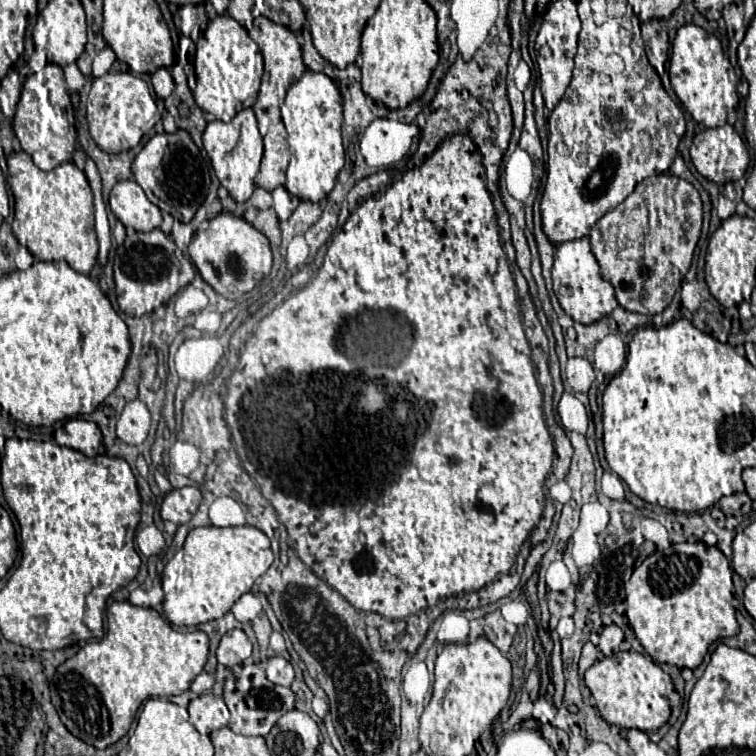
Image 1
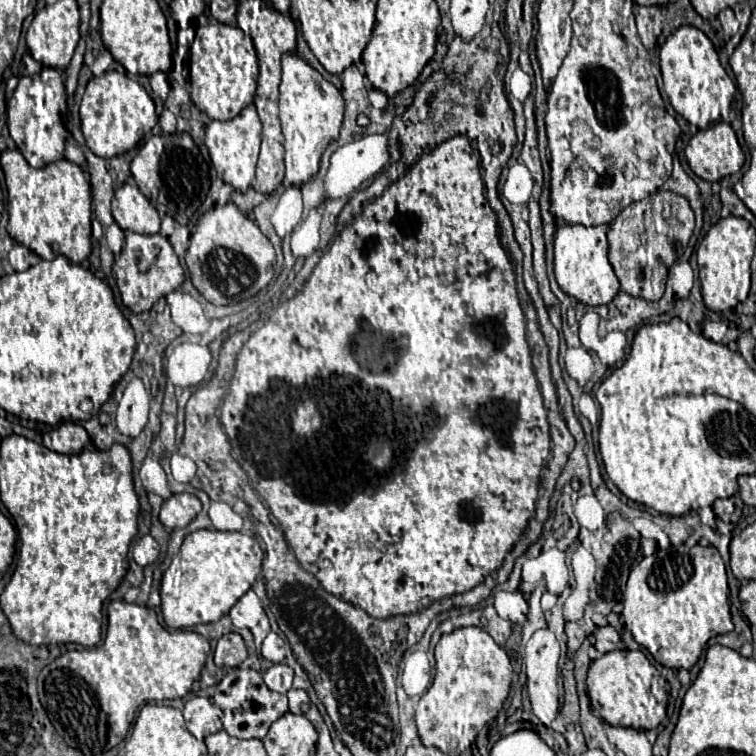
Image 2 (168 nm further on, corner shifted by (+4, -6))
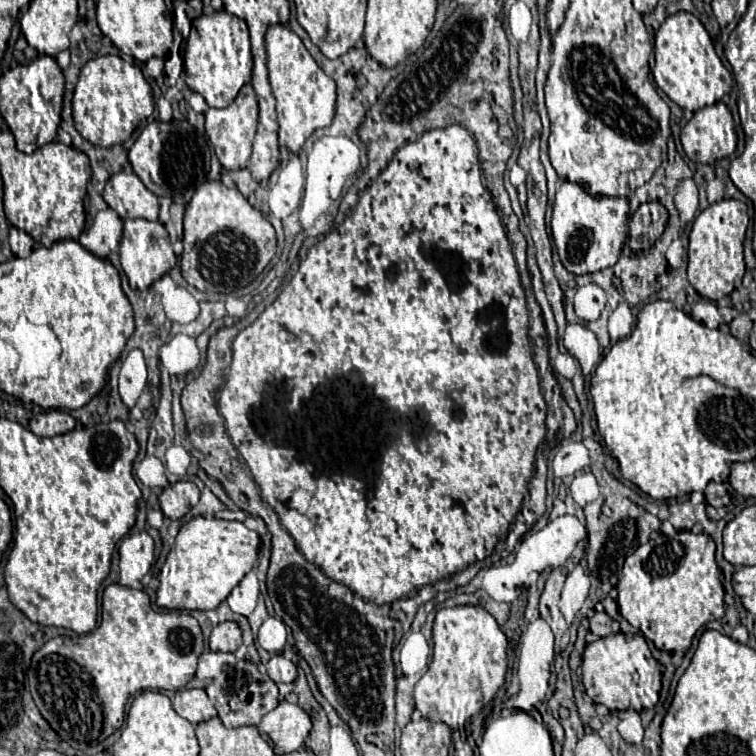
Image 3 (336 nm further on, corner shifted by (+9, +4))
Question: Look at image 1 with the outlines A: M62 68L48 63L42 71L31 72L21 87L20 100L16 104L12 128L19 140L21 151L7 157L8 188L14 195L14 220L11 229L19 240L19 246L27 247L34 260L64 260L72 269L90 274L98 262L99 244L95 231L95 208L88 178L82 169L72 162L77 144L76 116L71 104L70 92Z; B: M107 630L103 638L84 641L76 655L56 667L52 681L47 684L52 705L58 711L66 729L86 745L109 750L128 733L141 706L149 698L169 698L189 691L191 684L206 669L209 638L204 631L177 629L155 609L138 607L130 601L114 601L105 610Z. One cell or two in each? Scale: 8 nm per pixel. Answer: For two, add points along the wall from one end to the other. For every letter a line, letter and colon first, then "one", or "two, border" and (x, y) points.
A: two, border (21, 150), (38, 167), (44, 170), (49, 170), (62, 162), (71, 162)
B: one

